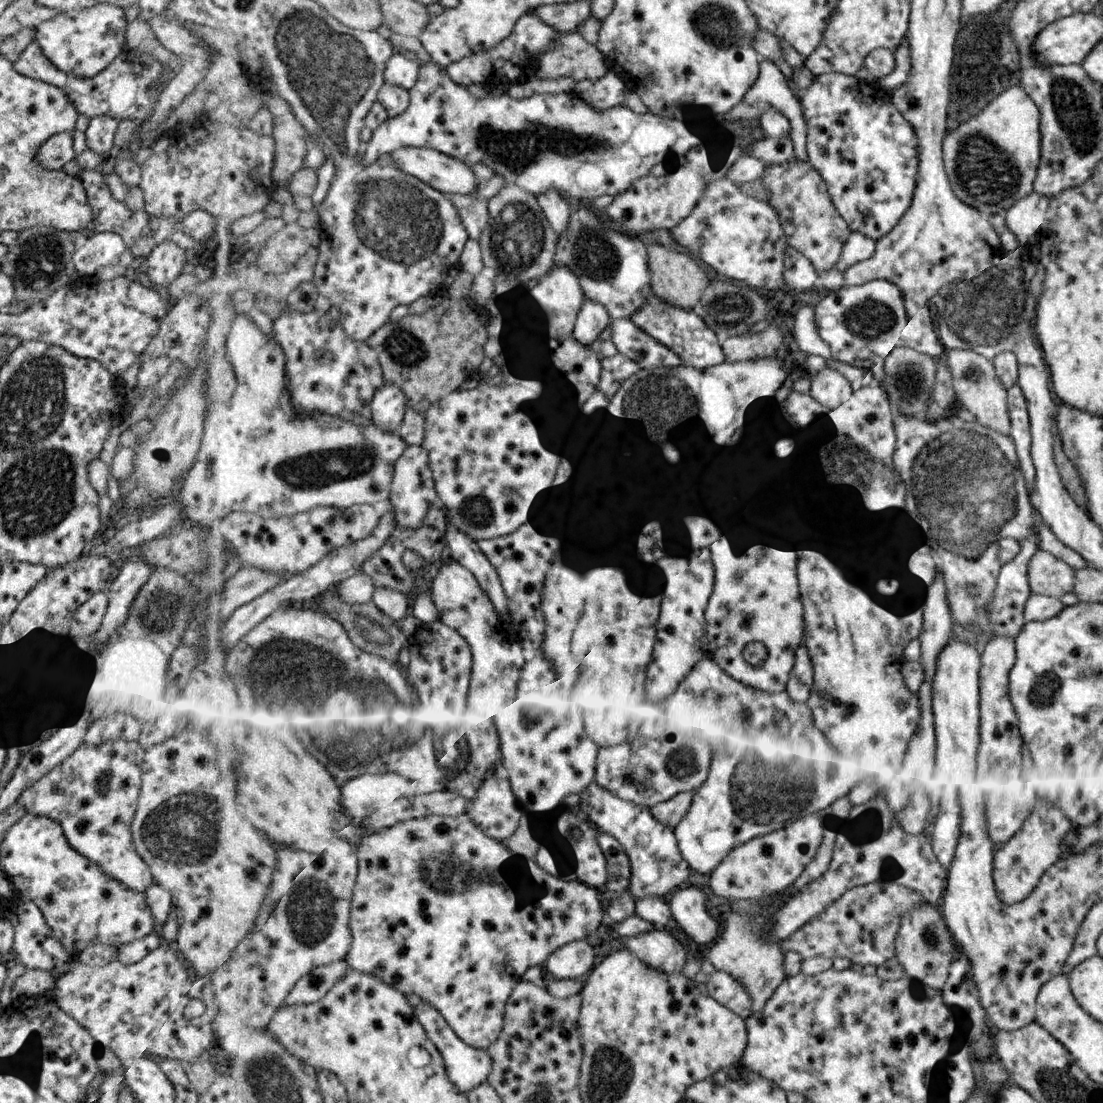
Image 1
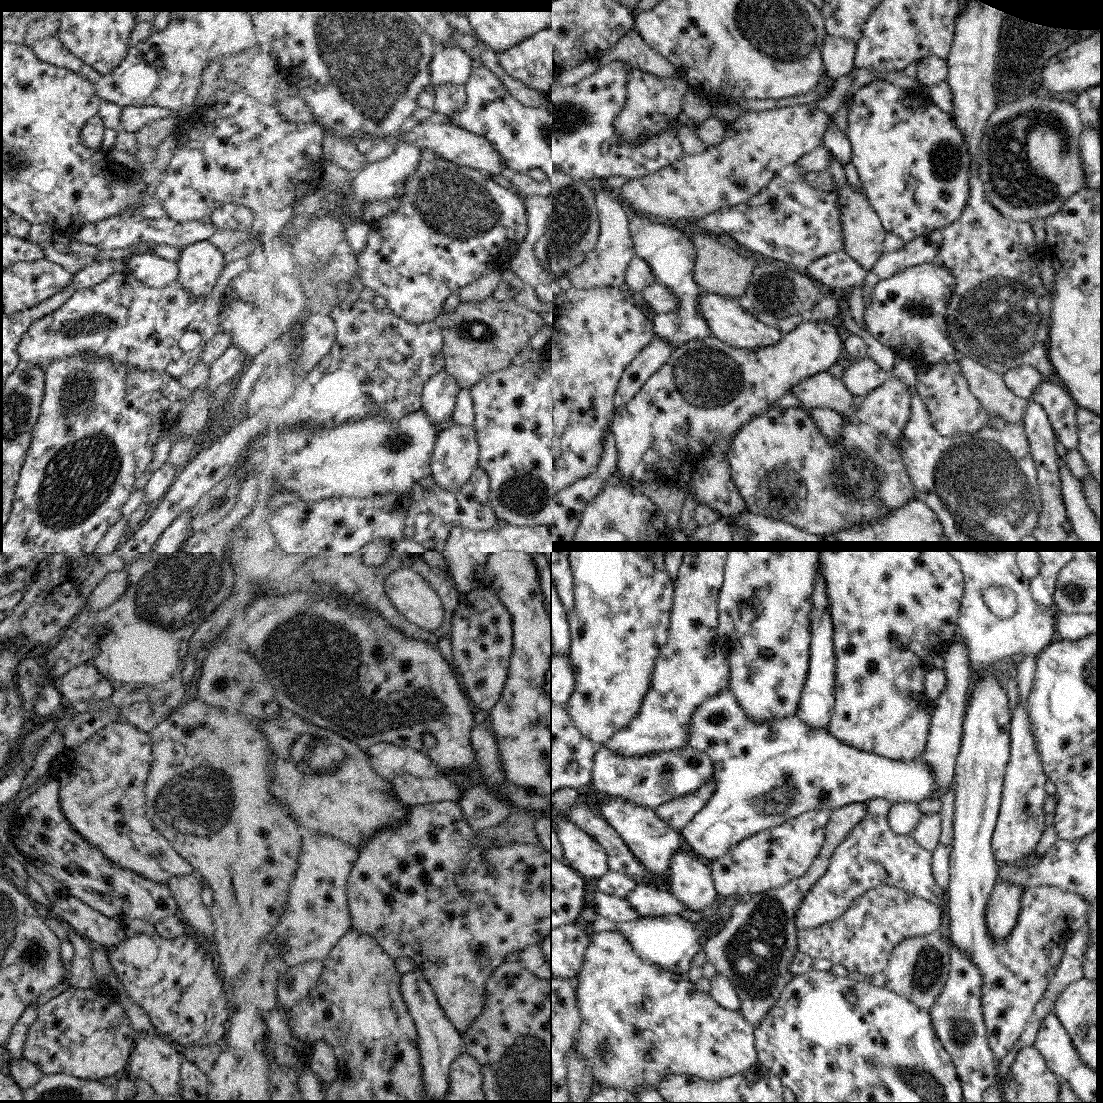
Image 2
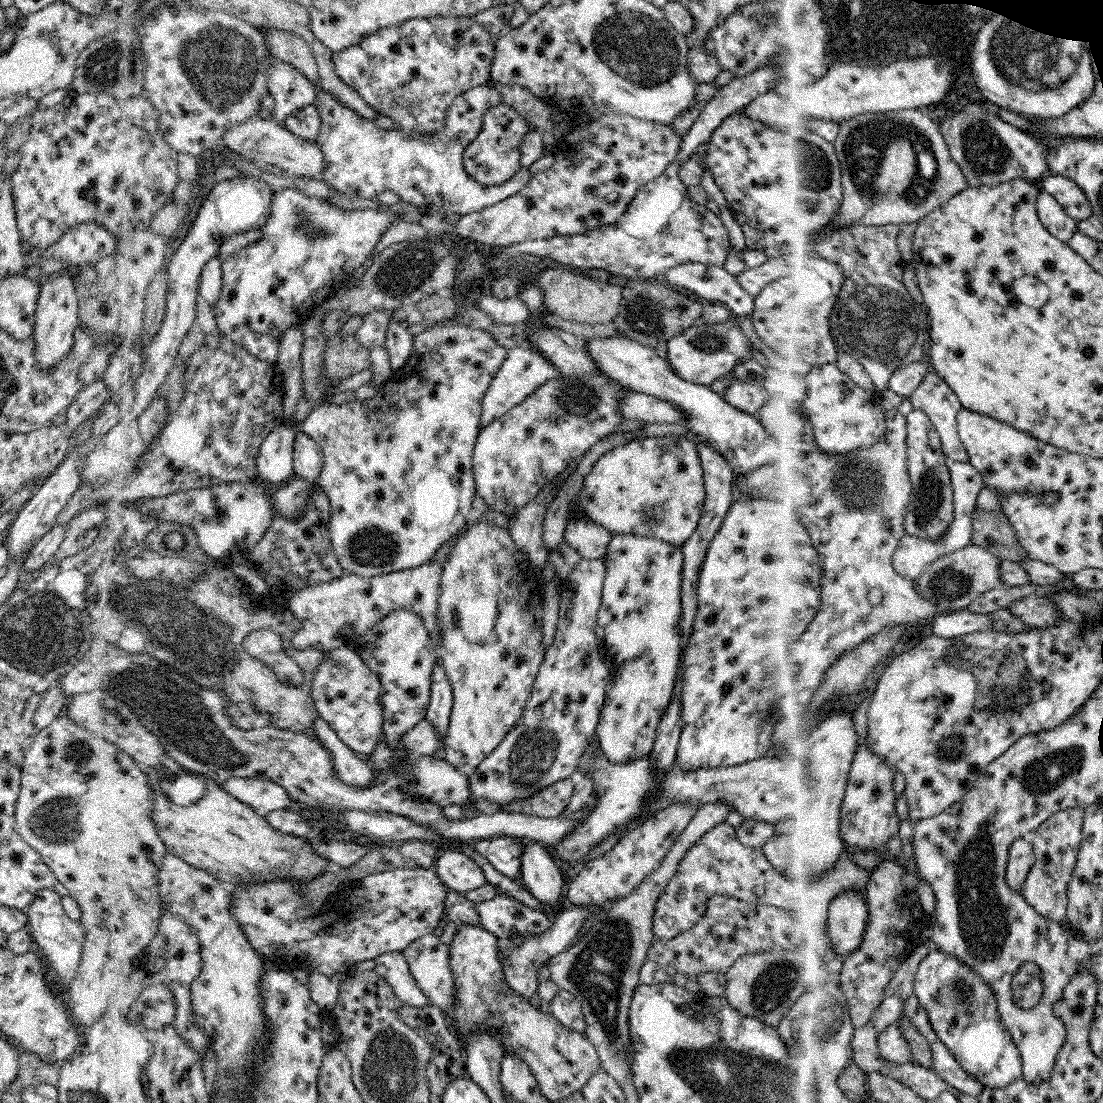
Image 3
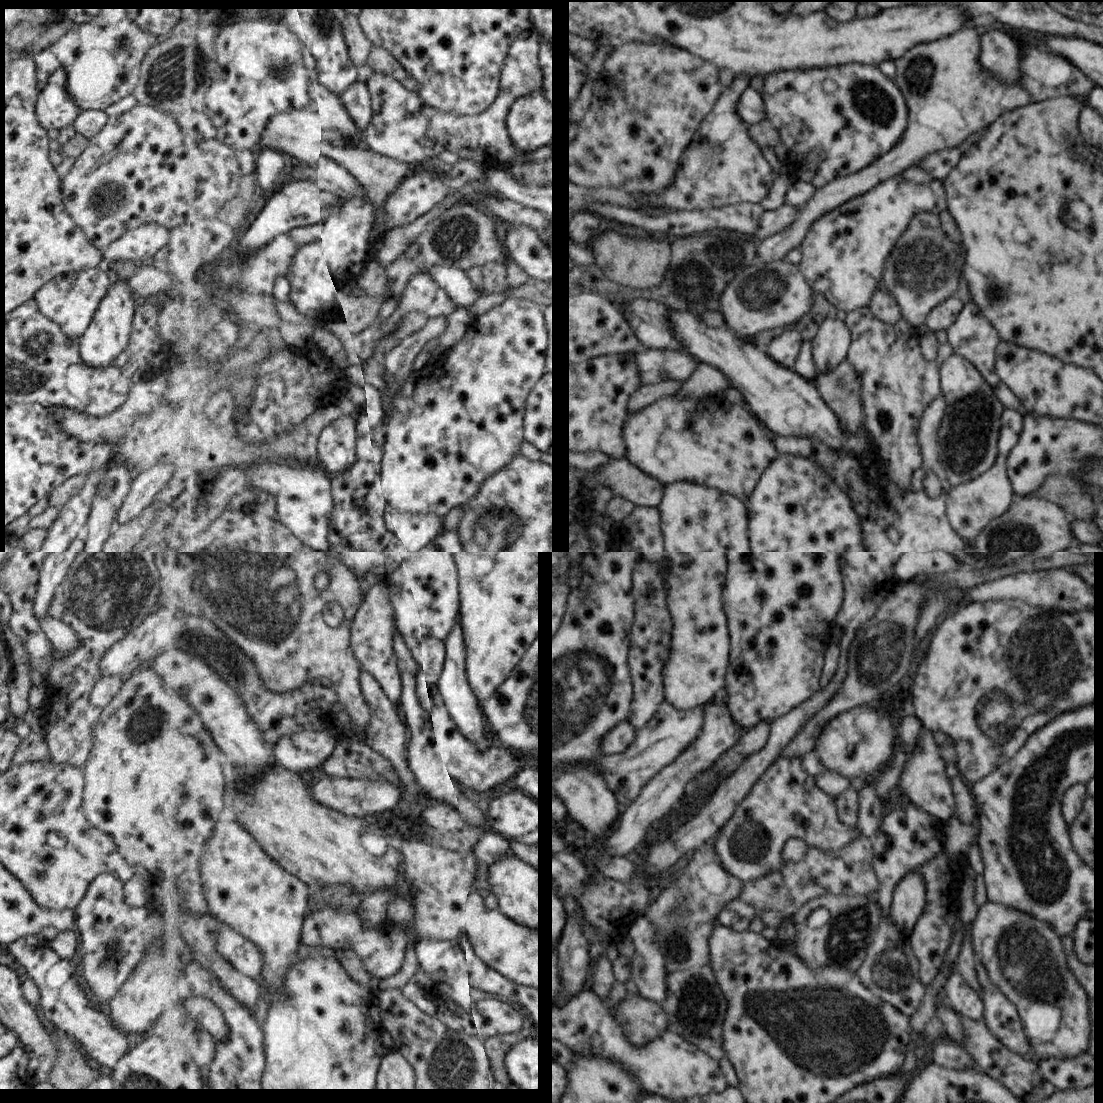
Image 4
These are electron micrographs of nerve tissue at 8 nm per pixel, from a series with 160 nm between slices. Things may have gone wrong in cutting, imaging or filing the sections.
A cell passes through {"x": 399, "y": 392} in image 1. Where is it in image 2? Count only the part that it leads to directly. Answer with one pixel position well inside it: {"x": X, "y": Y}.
{"x": 440, "y": 397}

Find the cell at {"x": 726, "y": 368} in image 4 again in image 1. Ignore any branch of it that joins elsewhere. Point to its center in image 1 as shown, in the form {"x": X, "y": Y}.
{"x": 683, "y": 330}

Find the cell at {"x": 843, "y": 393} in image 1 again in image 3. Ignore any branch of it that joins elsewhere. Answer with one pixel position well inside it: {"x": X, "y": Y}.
{"x": 747, "y": 397}

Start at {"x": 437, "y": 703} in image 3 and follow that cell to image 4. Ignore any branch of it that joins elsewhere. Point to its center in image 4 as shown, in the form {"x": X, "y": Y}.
{"x": 465, "y": 708}

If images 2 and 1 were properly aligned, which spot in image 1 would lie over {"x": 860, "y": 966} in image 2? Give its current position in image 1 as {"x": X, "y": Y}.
{"x": 860, "y": 957}

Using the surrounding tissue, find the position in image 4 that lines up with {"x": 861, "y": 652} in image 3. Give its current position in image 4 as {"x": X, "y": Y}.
{"x": 906, "y": 612}

